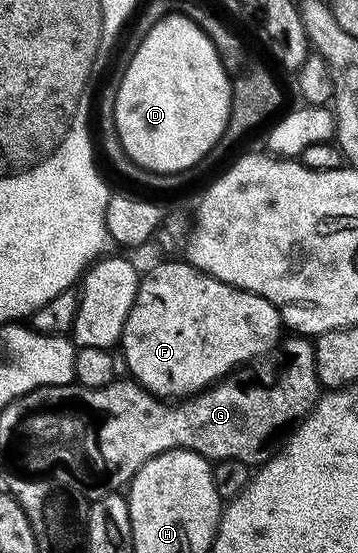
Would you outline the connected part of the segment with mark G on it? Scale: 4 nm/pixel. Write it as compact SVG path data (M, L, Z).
M302 335L287 336L281 342L281 353L282 362L275 369L258 369L255 373L243 372L241 374L243 377L239 381L236 379L237 376L231 375L218 384L211 385L209 389L203 389L201 393L195 393L194 396L179 400L177 403L155 397L133 379L125 379L126 381L115 379L110 385L99 389L89 389L77 383L62 385L62 397L74 397L87 409L92 409L98 414L100 418L98 430L102 432L100 455L104 455L110 481L114 484L111 486L129 486L136 471L140 471L140 467L144 467L148 459L173 449L187 449L198 453L211 463L239 460L249 467L257 467L274 456L287 430L314 410L314 404L320 396L314 341Z

